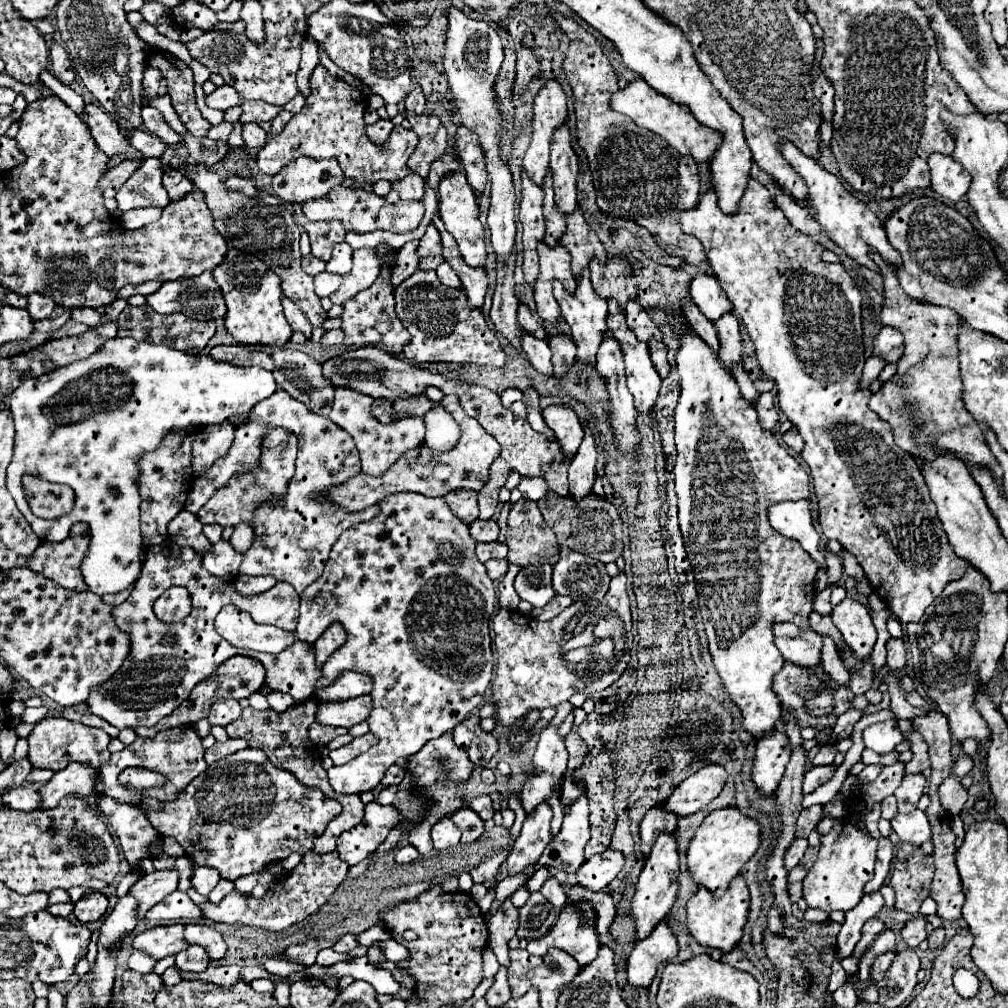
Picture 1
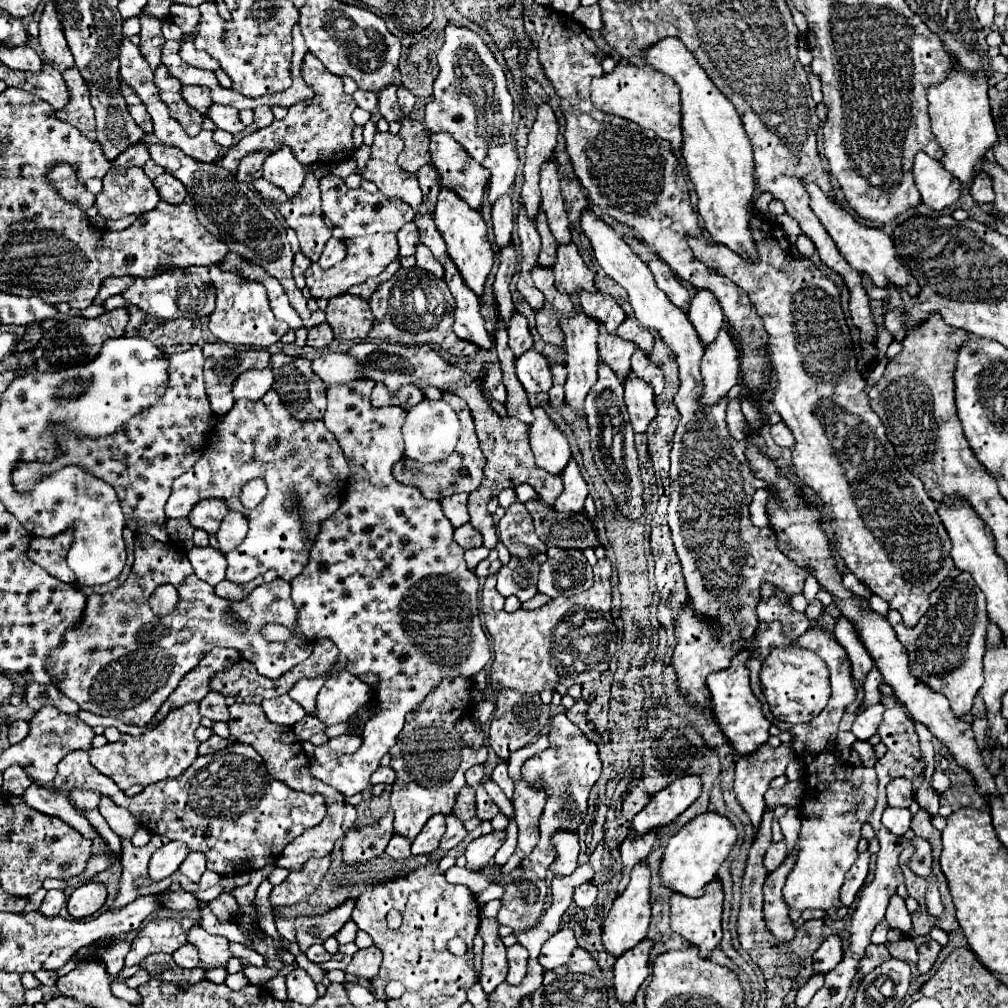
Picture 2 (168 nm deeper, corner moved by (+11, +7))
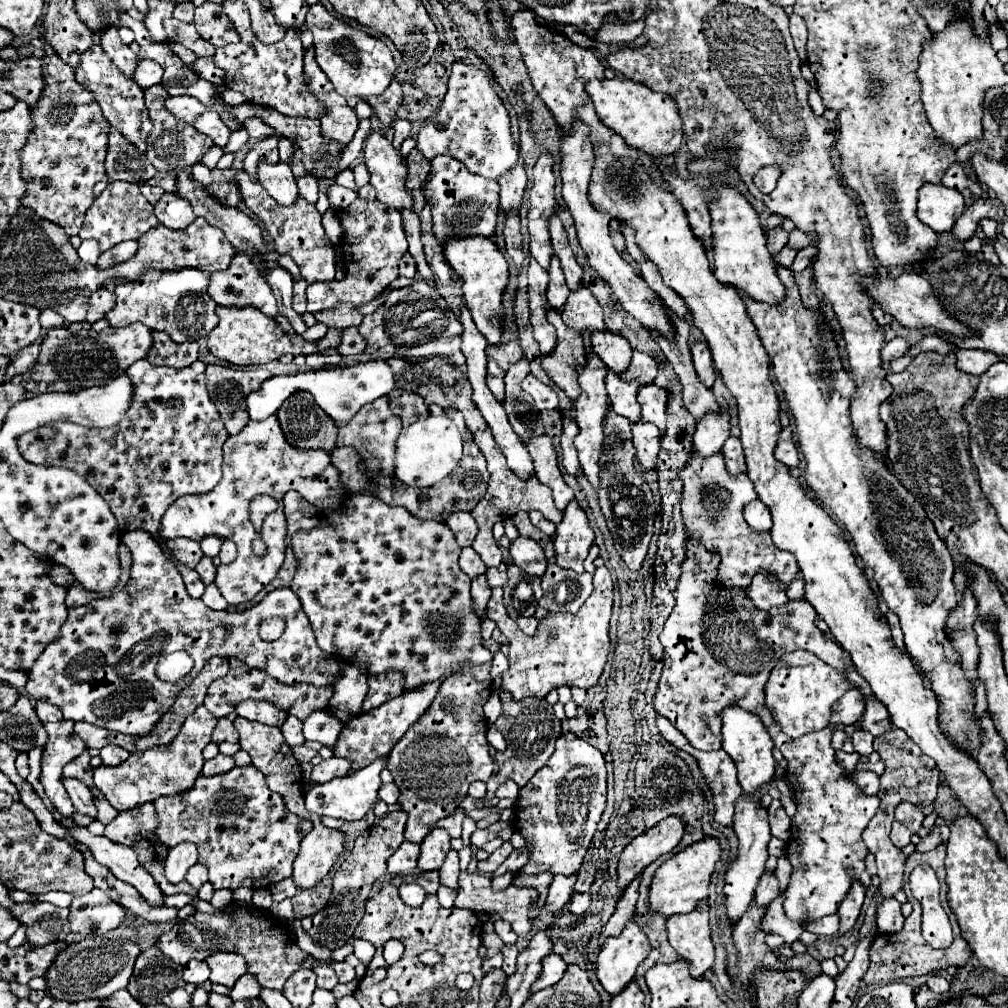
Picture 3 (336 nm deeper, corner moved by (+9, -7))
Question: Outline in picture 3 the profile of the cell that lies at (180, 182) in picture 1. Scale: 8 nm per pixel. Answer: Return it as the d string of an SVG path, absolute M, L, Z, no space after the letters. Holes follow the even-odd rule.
M164 194L154 206L154 212L158 222L170 230L184 230L196 218L190 202L186 202L178 194Z

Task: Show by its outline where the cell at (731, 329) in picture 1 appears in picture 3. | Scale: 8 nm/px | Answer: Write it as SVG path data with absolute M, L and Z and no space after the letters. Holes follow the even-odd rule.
M722 410L722 416L708 416L706 420L700 420L694 432L694 452L700 454L702 458L718 454L728 434L730 434L728 410Z

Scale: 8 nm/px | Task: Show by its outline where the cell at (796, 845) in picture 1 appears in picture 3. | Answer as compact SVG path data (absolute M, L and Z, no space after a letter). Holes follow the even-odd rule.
M764 872L764 874L762 874L762 880L760 880L758 888L756 888L754 904L756 904L758 908L768 908L776 896L778 896L778 880L776 880L774 874Z

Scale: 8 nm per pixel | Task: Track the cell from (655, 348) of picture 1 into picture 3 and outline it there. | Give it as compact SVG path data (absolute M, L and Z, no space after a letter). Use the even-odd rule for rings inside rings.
M654 384L638 390L638 402L642 406L642 422L658 426L660 434L666 432L666 392Z

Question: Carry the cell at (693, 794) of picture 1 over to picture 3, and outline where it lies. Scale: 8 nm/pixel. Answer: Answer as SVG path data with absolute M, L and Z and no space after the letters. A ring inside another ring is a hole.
M668 816L654 828L646 830L634 838L622 852L618 860L618 896L624 888L644 872L662 854L668 854L684 836L684 820L680 816Z

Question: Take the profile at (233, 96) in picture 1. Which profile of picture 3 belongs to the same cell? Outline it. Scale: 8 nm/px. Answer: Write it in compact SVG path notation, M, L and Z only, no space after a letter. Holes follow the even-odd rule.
M168 96L164 100L166 110L170 110L176 118L192 124L196 120L198 114L202 114L206 110L206 106L198 100L194 100L192 96Z

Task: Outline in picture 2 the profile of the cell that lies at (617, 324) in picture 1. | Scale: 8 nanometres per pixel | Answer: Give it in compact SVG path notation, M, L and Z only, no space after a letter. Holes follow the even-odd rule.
M600 326L598 338L600 360L604 360L620 378L626 378L630 372L630 356L634 354L634 342L622 340L618 334L610 334Z

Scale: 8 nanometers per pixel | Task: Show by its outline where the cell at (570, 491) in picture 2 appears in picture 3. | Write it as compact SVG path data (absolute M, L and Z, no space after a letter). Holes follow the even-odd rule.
M572 500L556 530L556 542L554 542L556 562L566 570L582 574L584 572L582 562L588 556L592 544L594 544L594 532L590 530L588 518L584 510L576 504L576 500Z

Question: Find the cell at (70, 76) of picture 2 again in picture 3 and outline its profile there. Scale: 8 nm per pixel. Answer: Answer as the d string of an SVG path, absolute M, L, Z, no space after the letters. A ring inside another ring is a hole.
M40 26L40 38L44 40L44 90L40 100L30 106L34 128L20 154L20 174L26 182L22 204L34 210L38 218L62 226L68 236L76 236L82 228L82 216L94 200L92 186L106 176L104 158L110 124L94 104L94 96L74 80L74 70L46 44L44 26Z

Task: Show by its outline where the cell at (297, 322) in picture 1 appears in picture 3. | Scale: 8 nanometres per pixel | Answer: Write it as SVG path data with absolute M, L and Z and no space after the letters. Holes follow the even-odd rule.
M242 252L234 254L226 270L212 272L208 292L218 306L254 306L270 318L278 314L276 300L268 282Z

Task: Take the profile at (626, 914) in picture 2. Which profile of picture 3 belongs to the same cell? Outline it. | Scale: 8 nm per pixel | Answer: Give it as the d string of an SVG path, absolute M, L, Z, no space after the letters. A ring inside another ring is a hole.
M634 920L624 928L622 936L606 940L596 962L596 978L602 988L616 996L626 988L636 974L638 964L648 956L650 942L646 934L634 924Z

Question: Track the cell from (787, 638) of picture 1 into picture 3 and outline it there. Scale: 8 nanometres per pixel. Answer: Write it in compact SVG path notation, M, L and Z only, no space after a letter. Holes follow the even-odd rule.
M758 570L758 574L752 580L752 592L750 598L754 602L754 606L758 606L758 610L770 610L774 606L782 606L788 602L786 596L786 586L780 584L778 578L774 578L770 572L766 570Z

